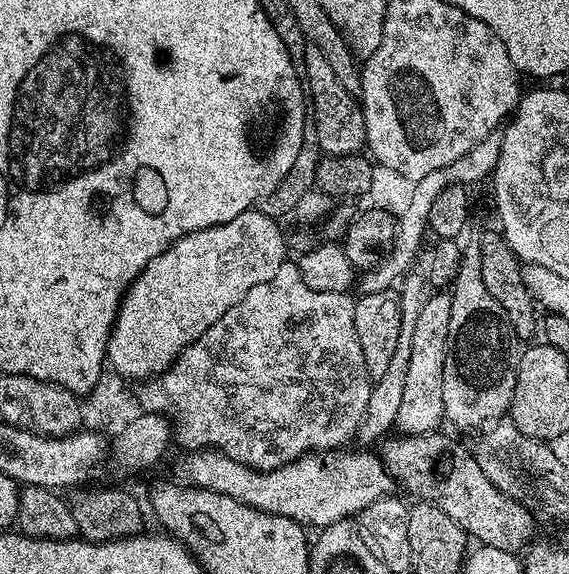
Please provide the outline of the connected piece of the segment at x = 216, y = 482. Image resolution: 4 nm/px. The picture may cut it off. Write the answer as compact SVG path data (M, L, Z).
M204 449L186 456L188 459L183 463L184 477L182 476L182 478L190 486L203 487L206 491L216 491L222 495L228 495L245 505L256 507L259 511L267 511L270 515L284 515L294 519L297 524L306 525L308 528L322 529L337 521L354 516L370 503L388 498L394 492L391 490L397 487L396 481L383 466L383 460L379 458L378 454L371 452L370 455L367 452L370 450L367 449L359 449L363 451L347 450L335 449L330 453L303 455L297 461L284 467L278 467L272 471L255 471L251 467L246 467L244 463L238 463L227 455L222 455L220 451Z

